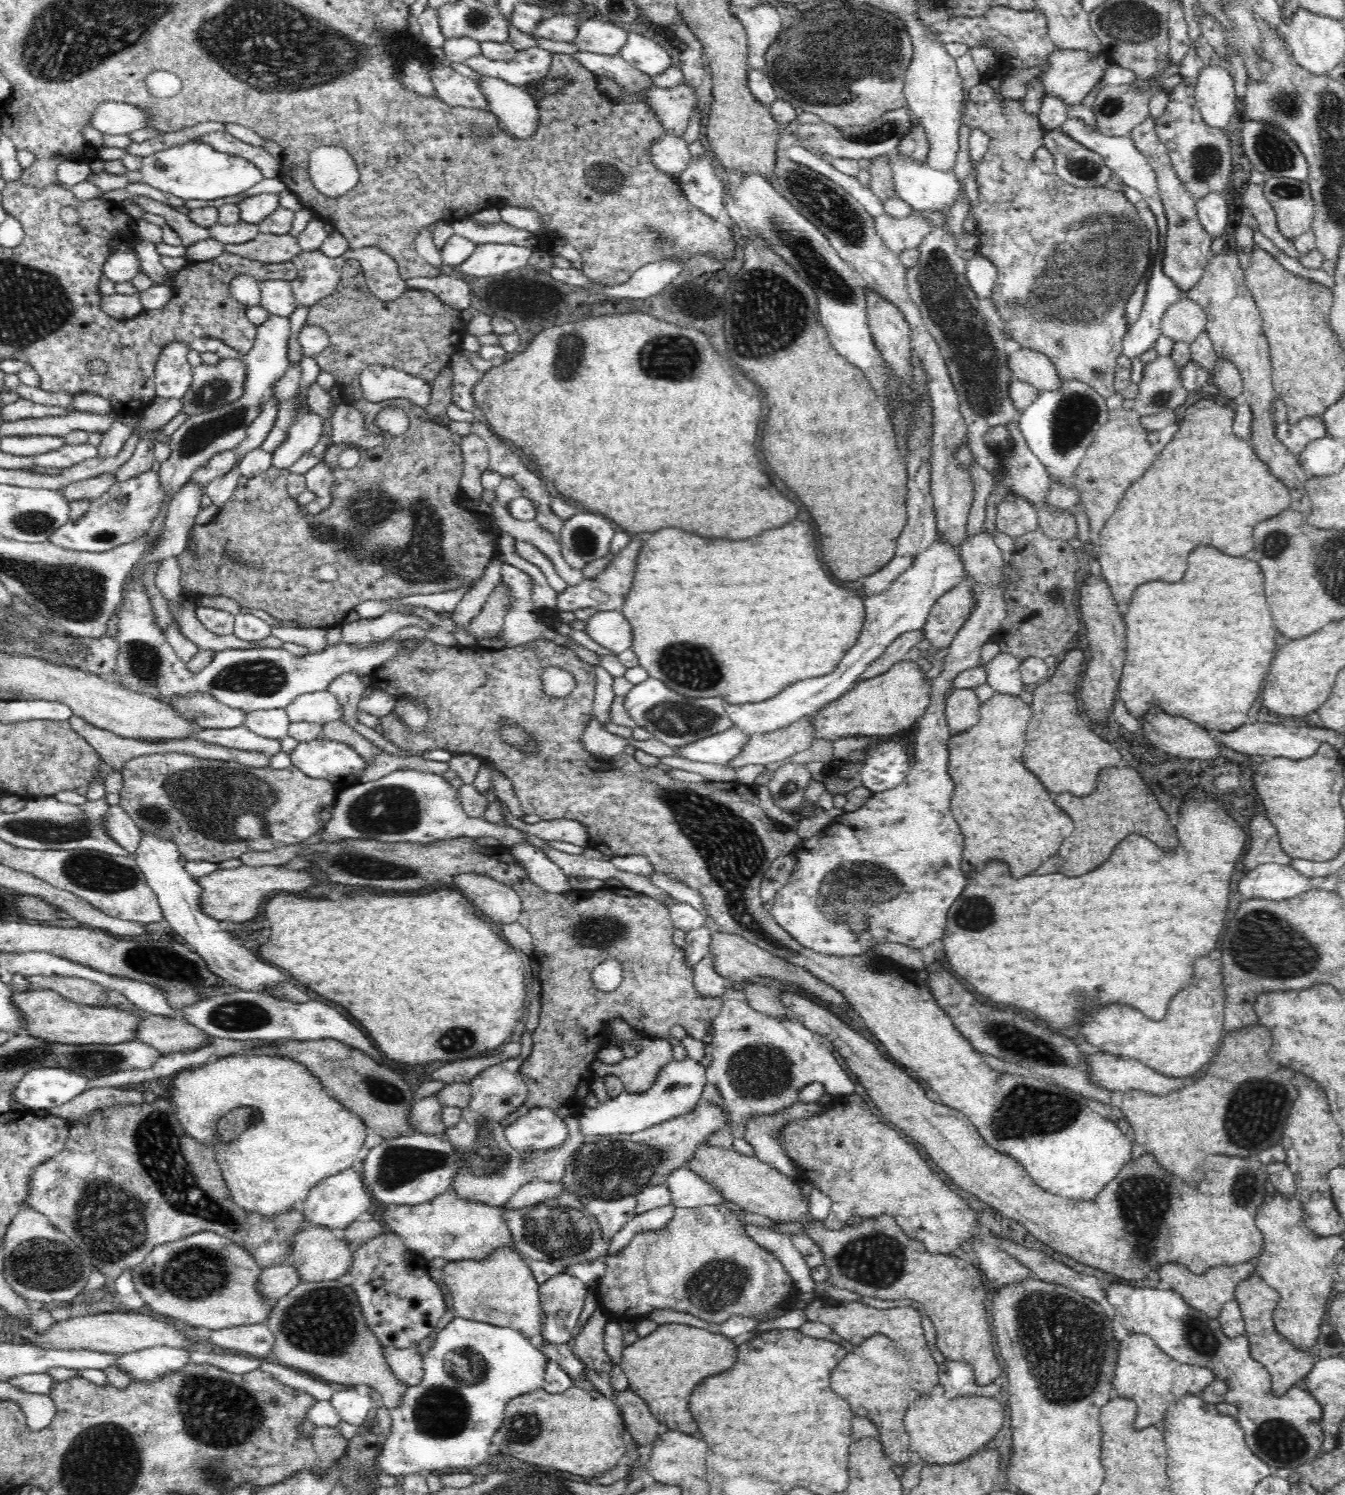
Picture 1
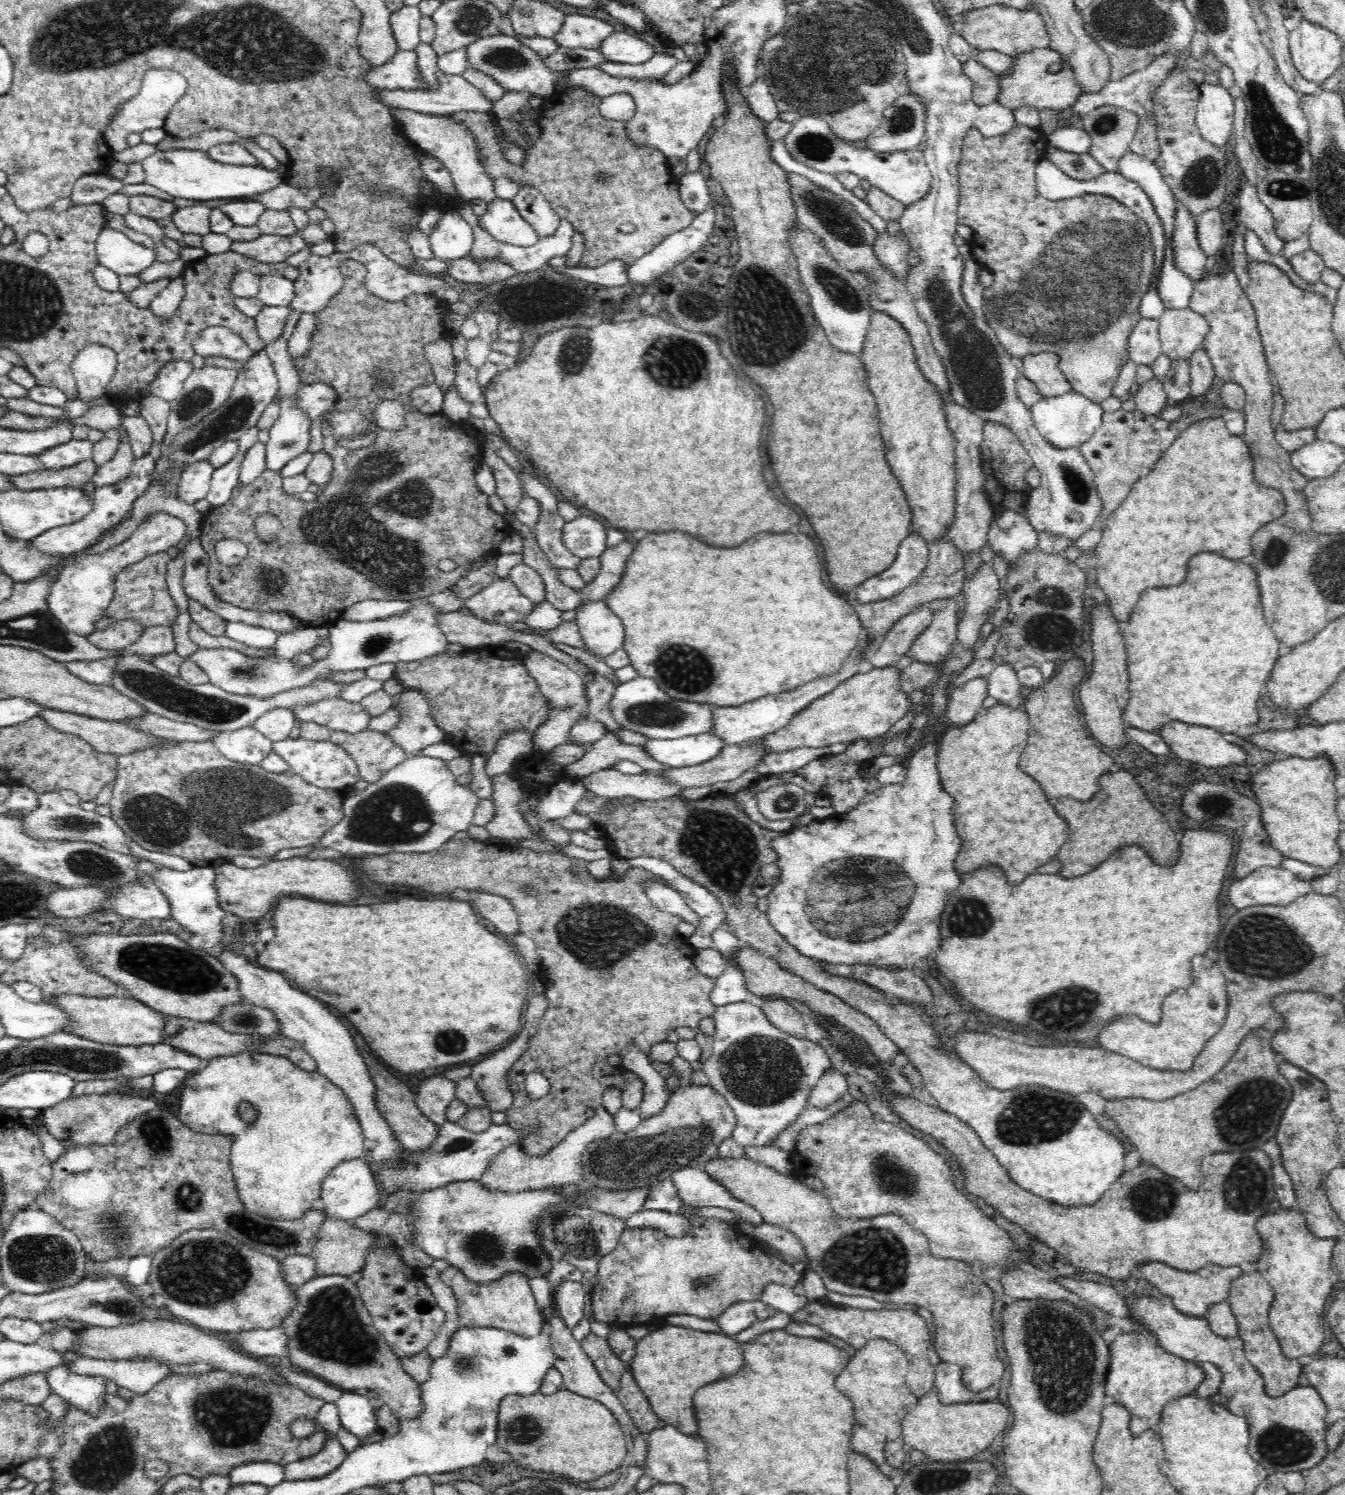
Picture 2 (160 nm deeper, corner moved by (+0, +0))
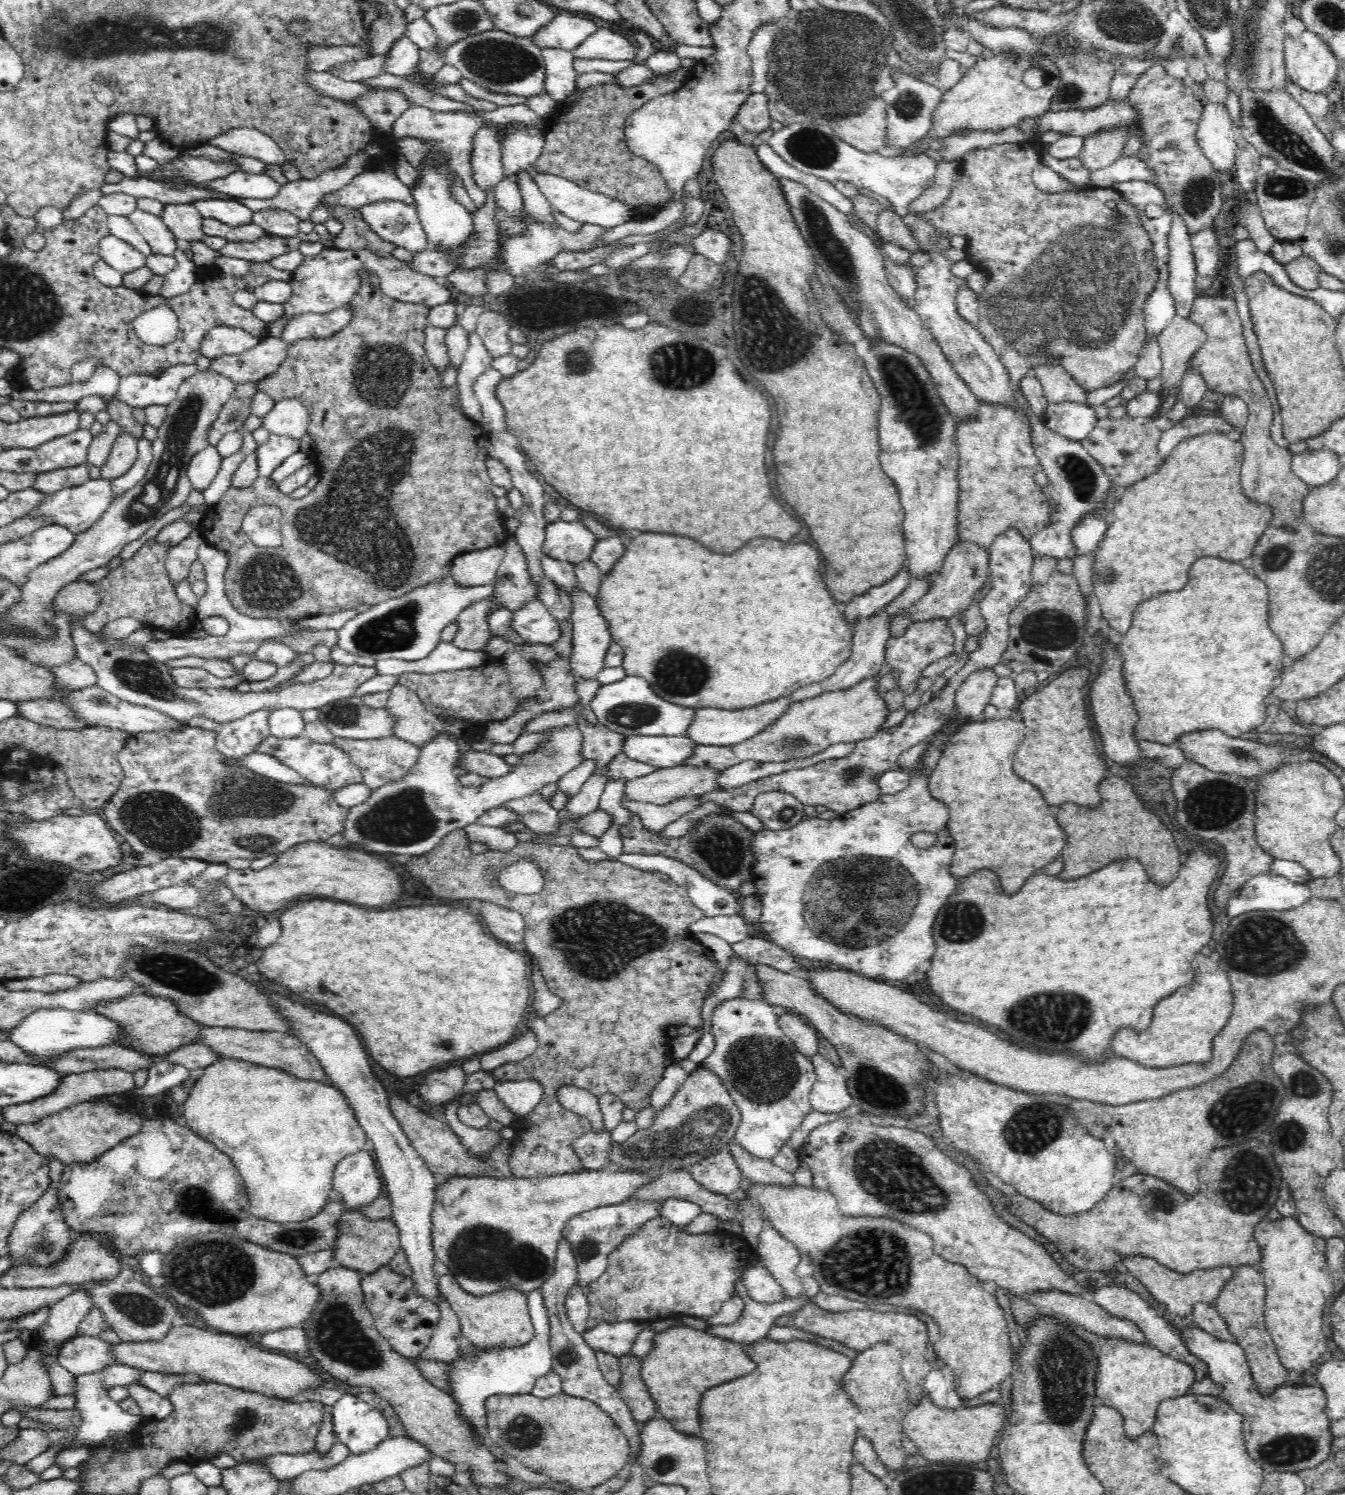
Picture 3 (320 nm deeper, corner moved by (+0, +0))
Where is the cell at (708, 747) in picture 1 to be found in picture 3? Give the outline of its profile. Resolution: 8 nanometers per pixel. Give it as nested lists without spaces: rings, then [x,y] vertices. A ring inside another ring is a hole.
[[[685,734],[680,736],[627,735],[622,753],[632,760],[662,768],[684,765],[698,745]]]

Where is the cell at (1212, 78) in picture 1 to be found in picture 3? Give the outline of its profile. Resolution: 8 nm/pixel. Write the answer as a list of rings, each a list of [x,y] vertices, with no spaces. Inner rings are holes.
[[[1204,105],[1197,128],[1201,151],[1220,174],[1233,174],[1239,130],[1233,125],[1226,106]]]

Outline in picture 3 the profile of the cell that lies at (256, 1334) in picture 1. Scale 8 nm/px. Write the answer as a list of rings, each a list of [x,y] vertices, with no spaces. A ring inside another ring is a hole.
[[[302,1325],[274,1330],[263,1334],[259,1346],[272,1353],[281,1354],[293,1360],[310,1362],[310,1350],[306,1350],[306,1331]]]

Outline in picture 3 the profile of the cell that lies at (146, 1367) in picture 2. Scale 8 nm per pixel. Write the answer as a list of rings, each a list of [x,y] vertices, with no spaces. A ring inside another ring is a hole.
[[[140,1380],[127,1386],[129,1396],[141,1409],[140,1416],[144,1419],[163,1420],[166,1416],[174,1413],[172,1402],[159,1396],[156,1392],[140,1385]]]

